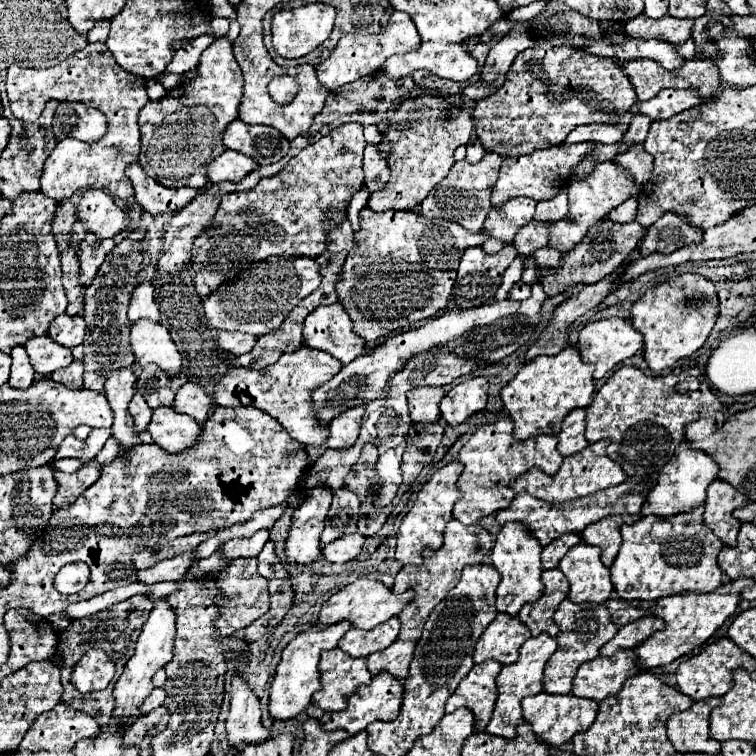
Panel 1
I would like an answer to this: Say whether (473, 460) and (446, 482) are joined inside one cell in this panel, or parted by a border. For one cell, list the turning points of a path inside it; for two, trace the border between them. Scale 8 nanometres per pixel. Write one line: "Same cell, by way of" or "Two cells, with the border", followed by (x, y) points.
Two cells, with the border (453, 518), (454, 505), (461, 499), (462, 496), (457, 482), (460, 478), (460, 475), (462, 475), (462, 473), (464, 472), (464, 464), (459, 460)

